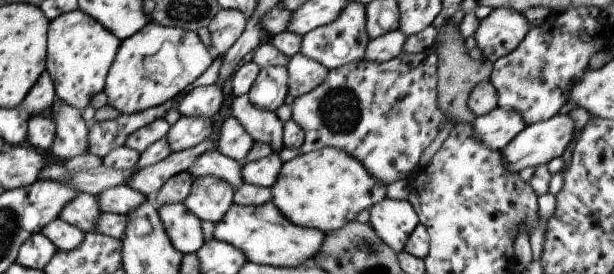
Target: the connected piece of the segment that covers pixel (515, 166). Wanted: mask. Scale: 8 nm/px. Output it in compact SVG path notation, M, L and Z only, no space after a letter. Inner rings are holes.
M556 113L548 120L538 121L526 125L506 146L500 151L503 156L505 165L515 173L522 168L530 166L530 168L538 165L546 165L552 158L556 158L562 154L564 148L573 138L574 122L568 114Z

